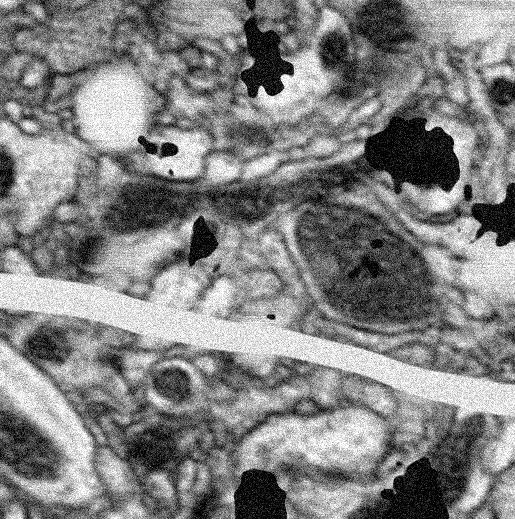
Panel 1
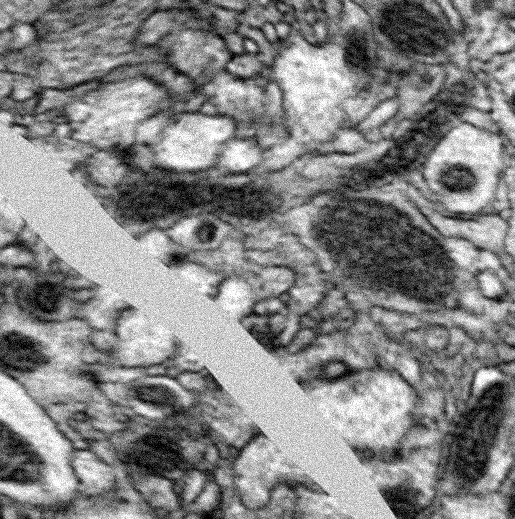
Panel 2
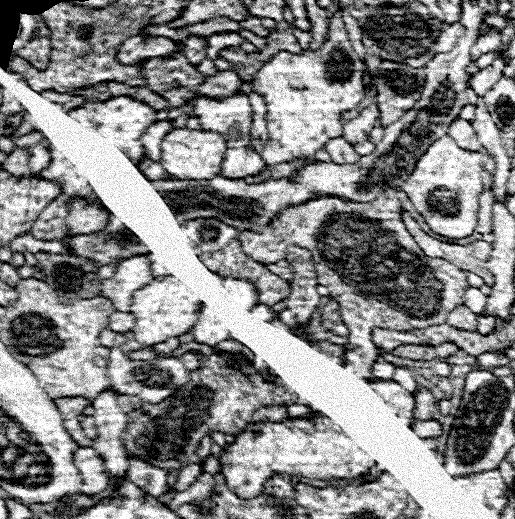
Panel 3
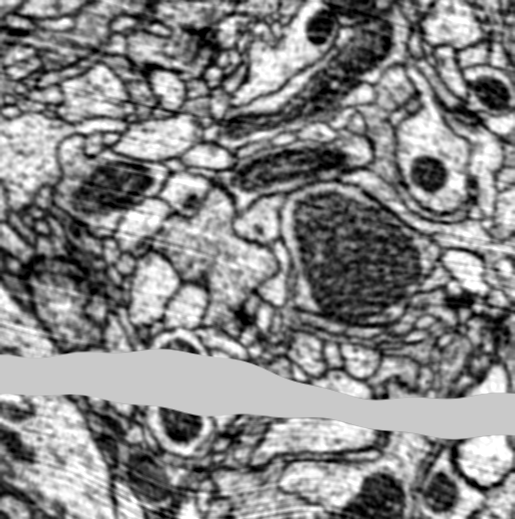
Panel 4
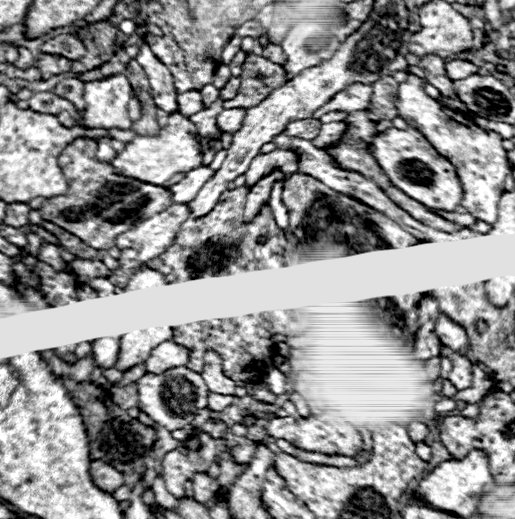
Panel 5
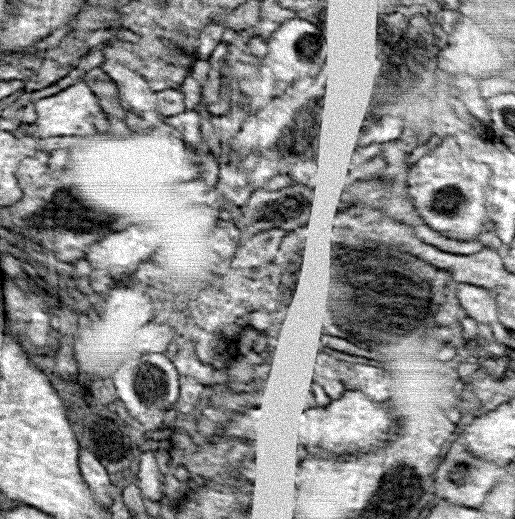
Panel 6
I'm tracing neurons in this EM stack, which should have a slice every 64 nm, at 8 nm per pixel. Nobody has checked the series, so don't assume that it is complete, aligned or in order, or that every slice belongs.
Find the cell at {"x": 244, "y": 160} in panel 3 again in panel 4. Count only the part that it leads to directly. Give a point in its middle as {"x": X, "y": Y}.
{"x": 204, "y": 155}

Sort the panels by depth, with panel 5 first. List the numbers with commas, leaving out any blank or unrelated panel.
5, 6, 4, 1, 2, 3

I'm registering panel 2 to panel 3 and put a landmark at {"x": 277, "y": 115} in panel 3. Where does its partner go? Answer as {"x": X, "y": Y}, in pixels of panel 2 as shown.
{"x": 293, "y": 105}

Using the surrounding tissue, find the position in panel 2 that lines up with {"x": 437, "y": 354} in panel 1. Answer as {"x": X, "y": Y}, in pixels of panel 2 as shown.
{"x": 450, "y": 337}

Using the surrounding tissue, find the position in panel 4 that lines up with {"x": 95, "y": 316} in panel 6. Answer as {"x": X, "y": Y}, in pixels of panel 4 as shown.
{"x": 120, "y": 298}

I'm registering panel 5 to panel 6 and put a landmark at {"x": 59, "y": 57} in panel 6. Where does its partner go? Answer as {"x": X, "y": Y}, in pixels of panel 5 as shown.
{"x": 100, "y": 40}

